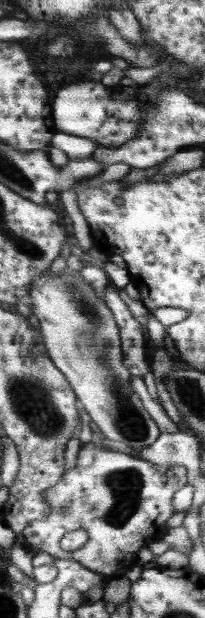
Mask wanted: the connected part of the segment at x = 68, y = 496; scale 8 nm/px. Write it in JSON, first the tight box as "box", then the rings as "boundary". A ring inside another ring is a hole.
{"box":[16,442,187,577],"boundary":[[[93,442],[82,444],[76,466],[67,469],[57,485],[43,492],[45,501],[51,505],[51,513],[41,520],[30,522],[21,533],[16,535],[17,544],[27,546],[34,555],[42,550],[53,557],[69,557],[97,573],[113,577],[113,574],[123,566],[132,568],[135,565],[137,552],[151,542],[163,538],[170,529],[167,520],[176,514],[171,503],[172,492],[177,492],[186,483],[187,469],[181,464],[175,465],[173,469],[163,468],[153,462],[133,458],[123,452],[107,450],[101,444]],[[79,529],[87,531],[89,535],[87,544],[77,550],[63,550],[61,538]]]}

